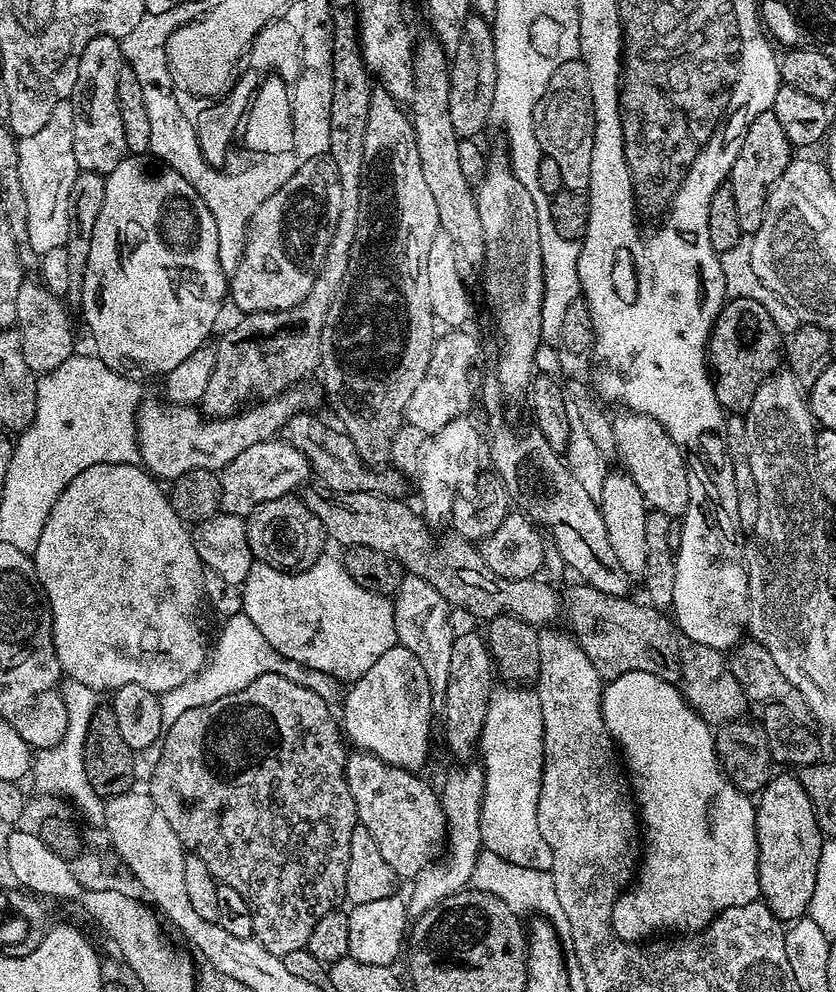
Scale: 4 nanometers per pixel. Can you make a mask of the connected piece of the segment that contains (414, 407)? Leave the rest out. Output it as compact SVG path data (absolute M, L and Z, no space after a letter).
M448 330L437 339L430 366L426 366L422 382L414 386L414 394L410 394L410 402L406 402L404 407L407 424L418 426L418 430L431 434L442 430L446 422L454 422L468 414L472 408L472 384L468 381L468 371L476 360L476 351L479 348L479 342L468 330Z

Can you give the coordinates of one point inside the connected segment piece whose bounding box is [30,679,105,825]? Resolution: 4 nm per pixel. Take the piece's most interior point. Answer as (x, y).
(60, 770)

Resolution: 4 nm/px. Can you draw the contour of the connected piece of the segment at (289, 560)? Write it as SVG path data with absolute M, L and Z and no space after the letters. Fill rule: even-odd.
M289 494L262 502L246 517L246 538L248 550L259 563L268 564L281 570L309 568L318 559L326 545L322 522L304 505L299 495Z

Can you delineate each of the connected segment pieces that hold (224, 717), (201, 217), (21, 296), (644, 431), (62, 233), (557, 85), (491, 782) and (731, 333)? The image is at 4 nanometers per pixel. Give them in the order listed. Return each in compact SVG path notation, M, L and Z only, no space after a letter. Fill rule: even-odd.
M262 674L262 678L254 678L250 686L246 686L237 693L228 694L216 702L209 702L204 706L178 716L177 720L167 725L159 745L160 757L152 768L152 781L146 785L146 791L152 801L162 810L166 822L178 834L180 843L191 855L197 856L206 864L206 869L214 880L238 890L248 907L252 919L252 934L256 941L270 954L283 958L290 954L290 950L307 948L310 930L314 930L314 922L322 918L322 914L333 911L336 904L344 896L346 886L346 866L350 862L350 834L358 826L356 818L356 803L350 798L350 786L346 782L344 762L345 737L338 727L338 720L332 717L329 701L290 682L290 678L282 678L278 674Z
M140 154L125 155L122 162L118 162L118 166L114 166L114 170L104 176L104 197L102 198L102 210L98 210L98 222L94 222L94 230L90 238L90 254L84 263L84 271L78 280L78 288L80 284L80 308L84 311L84 324L88 327L88 332L92 335L92 340L96 343L94 348L95 355L100 357L102 362L106 362L106 366L110 366L110 370L114 370L118 374L122 374L131 380L147 381L147 376L158 376L164 378L168 372L174 370L176 366L181 365L184 359L192 355L197 349L209 343L208 335L212 332L212 327L216 324L216 319L220 316L220 311L226 306L226 297L229 295L229 277L224 273L220 266L219 240L217 238L217 227L214 226L214 218L210 214L210 210L206 206L206 202L202 202L200 195L194 190L194 186L190 186L190 182L186 182L186 178L182 178L182 174L178 174L175 170L167 167L155 159L145 158Z
M21 279L18 286L14 327L22 338L22 358L26 358L26 366L30 366L34 374L43 374L54 370L54 366L62 366L62 362L74 354L72 326L58 297L43 283L33 280Z
M631 410L621 413L621 416L613 415L611 422L616 454L619 463L624 463L621 464L623 471L627 472L630 478L634 478L651 511L661 512L671 518L683 517L690 498L690 487L682 450L654 418Z
M71 103L54 106L50 122L46 122L46 126L38 130L38 134L19 137L16 150L20 189L26 198L26 234L30 246L38 254L63 248L68 243L70 186L74 186L74 178L78 171L74 158Z
M577 58L558 66L546 94L534 106L534 130L543 155L558 162L564 188L587 193L590 186L590 158L594 150L594 98L583 59Z
M524 686L497 687L488 703L488 713L484 728L480 731L478 756L484 769L484 797L480 807L480 829L482 845L487 851L498 854L498 858L506 858L506 862L514 862L514 866L526 866L526 870L552 871L554 854L550 854L550 846L546 846L546 838L542 838L542 830L538 830L538 794L542 786L542 770L544 769L544 727L542 726L542 710L535 691Z
M754 298L729 299L724 308L720 311L720 316L712 327L712 335L708 337L707 363L714 373L714 383L716 385L716 397L725 413L732 414L737 411L736 407L747 406L752 400L752 395L756 389L773 375L782 364L782 335L775 328L770 314Z

